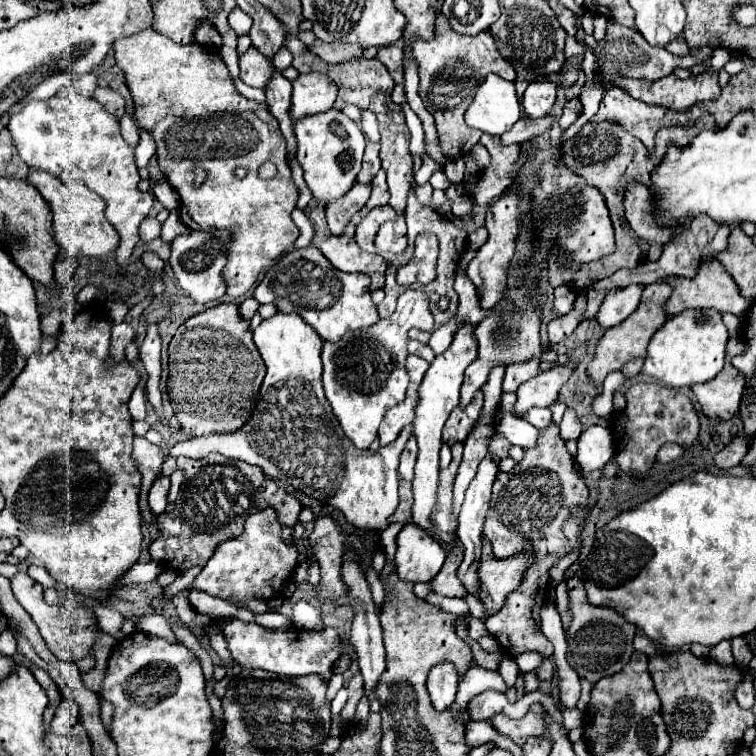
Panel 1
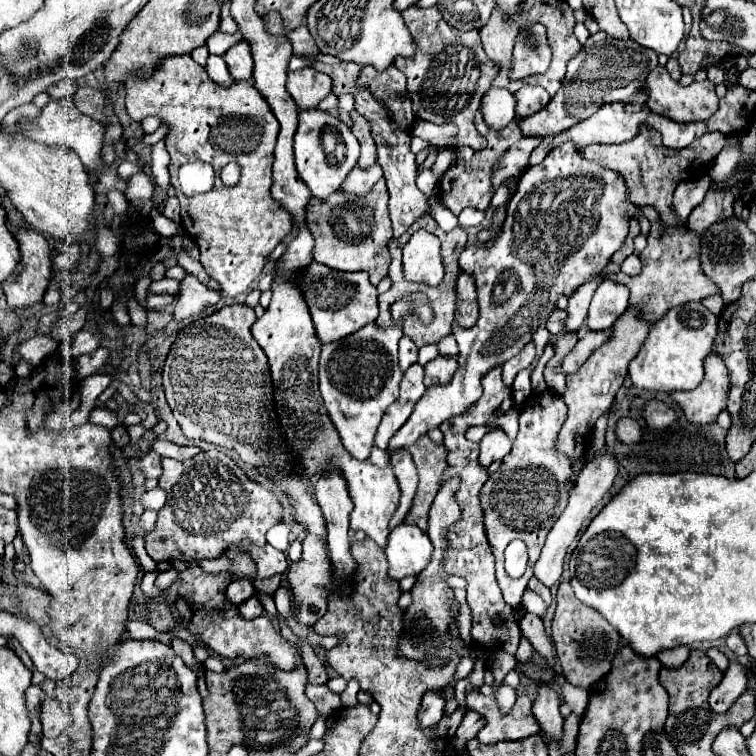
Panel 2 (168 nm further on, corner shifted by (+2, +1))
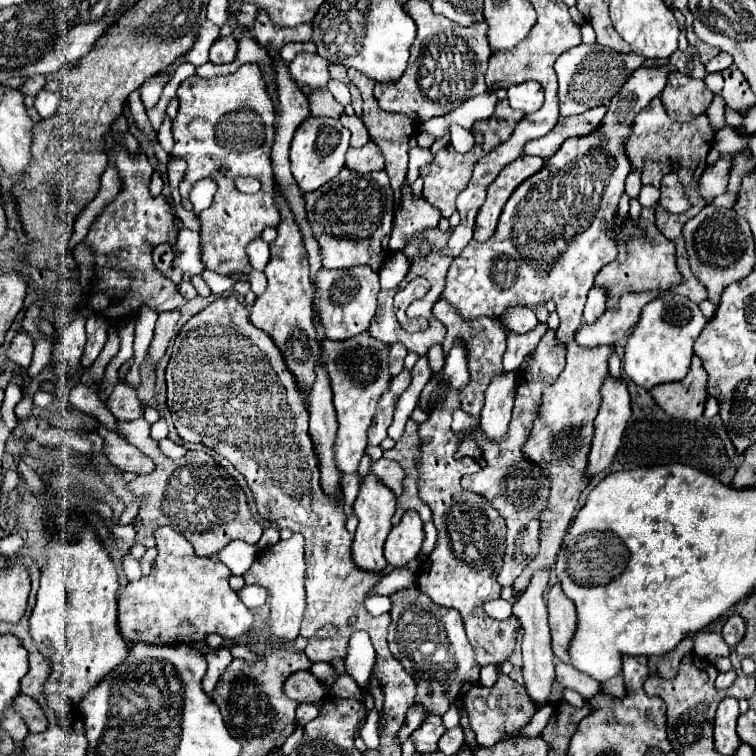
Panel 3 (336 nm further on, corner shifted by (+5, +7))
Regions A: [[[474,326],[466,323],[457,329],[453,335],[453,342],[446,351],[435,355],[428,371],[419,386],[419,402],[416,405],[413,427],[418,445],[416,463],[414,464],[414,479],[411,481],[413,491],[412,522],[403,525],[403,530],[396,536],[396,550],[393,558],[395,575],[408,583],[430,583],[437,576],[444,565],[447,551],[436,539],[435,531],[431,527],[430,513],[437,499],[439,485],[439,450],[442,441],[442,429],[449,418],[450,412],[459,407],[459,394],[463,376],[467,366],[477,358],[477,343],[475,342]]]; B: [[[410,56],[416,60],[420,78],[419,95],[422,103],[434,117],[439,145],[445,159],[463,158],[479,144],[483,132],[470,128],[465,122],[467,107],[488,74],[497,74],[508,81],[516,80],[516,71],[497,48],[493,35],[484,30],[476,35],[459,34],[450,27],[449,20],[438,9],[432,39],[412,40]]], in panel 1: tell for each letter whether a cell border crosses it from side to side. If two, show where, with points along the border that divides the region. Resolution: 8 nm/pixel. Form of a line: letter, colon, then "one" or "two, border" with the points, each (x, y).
A: two, border (412, 520), (423, 529), (435, 537)
B: one

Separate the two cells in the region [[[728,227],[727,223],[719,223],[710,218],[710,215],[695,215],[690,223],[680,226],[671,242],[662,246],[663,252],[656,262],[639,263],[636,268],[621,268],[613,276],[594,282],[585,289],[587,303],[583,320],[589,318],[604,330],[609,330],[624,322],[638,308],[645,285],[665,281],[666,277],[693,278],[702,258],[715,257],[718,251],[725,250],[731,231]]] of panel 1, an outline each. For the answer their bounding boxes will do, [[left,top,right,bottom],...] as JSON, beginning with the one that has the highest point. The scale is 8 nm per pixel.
[[582,215,730,320],[593,284,644,330]]

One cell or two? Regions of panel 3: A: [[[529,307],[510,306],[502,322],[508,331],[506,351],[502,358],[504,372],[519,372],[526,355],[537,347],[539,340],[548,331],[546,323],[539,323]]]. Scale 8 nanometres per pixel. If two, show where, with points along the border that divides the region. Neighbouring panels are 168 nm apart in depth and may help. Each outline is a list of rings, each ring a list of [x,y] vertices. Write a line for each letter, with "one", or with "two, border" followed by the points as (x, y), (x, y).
A: two, border (539, 323), (526, 332), (508, 332)

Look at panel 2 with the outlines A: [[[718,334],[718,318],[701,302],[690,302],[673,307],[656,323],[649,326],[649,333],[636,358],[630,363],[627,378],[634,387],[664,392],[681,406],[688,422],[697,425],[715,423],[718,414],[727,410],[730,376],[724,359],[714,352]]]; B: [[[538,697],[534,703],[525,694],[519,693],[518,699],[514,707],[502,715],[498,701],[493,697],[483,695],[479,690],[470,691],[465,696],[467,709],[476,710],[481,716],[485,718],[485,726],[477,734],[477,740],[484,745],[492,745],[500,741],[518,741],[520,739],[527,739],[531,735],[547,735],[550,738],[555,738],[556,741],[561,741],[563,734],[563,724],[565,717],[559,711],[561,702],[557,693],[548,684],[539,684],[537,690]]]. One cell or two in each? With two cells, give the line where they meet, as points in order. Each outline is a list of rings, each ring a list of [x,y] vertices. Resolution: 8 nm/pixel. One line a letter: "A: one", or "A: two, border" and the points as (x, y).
A: two, border (713, 352), (703, 361), (703, 378), (696, 386), (688, 389), (674, 390), (670, 394)
B: two, border (533, 703), (531, 705), (531, 712), (539, 726), (540, 732)

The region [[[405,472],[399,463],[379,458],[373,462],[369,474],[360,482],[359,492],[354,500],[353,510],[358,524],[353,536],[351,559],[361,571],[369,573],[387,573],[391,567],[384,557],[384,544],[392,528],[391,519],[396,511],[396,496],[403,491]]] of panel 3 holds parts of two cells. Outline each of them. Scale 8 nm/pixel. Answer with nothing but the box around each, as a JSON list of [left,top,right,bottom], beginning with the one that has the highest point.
[[369,458,405,496],[351,474,396,573]]

